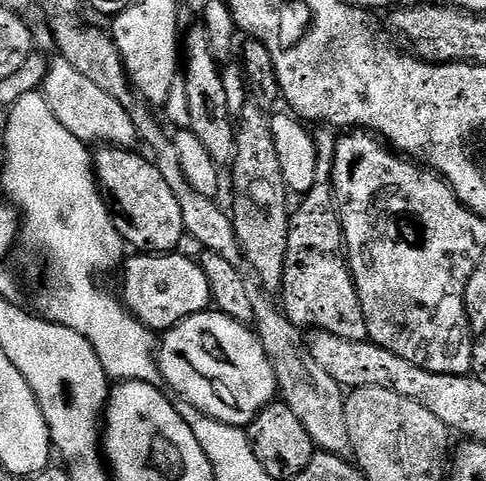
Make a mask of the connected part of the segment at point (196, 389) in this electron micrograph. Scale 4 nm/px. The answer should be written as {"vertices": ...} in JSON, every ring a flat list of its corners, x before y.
{"vertices":[[216,309,197,313,166,332,158,344,157,358,163,383,171,386,178,398,189,401,189,405,222,423,246,429,256,415,260,415,270,403,276,402,278,379,259,336,248,324,238,323]]}

